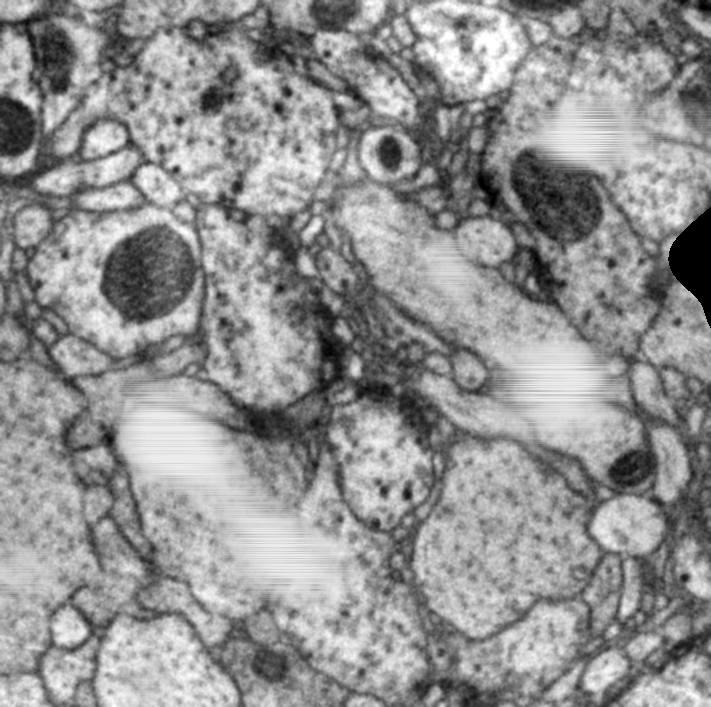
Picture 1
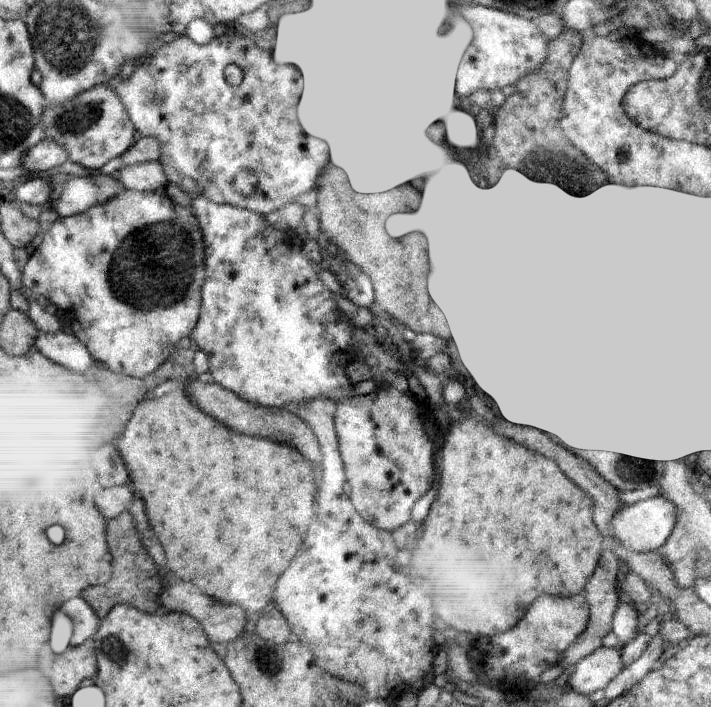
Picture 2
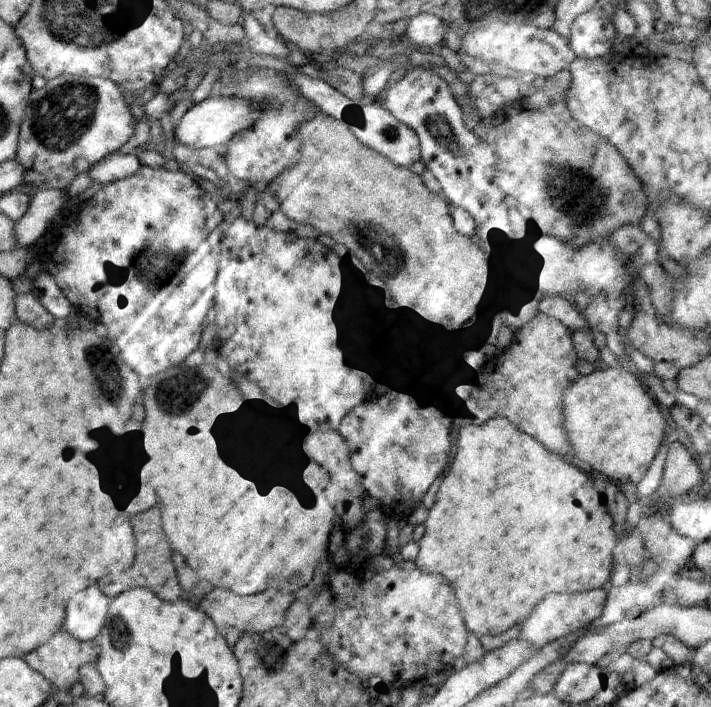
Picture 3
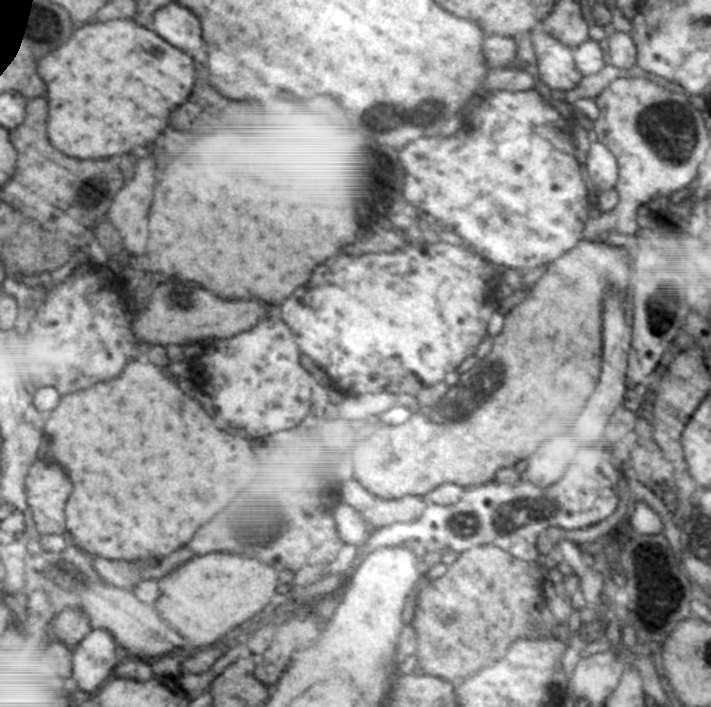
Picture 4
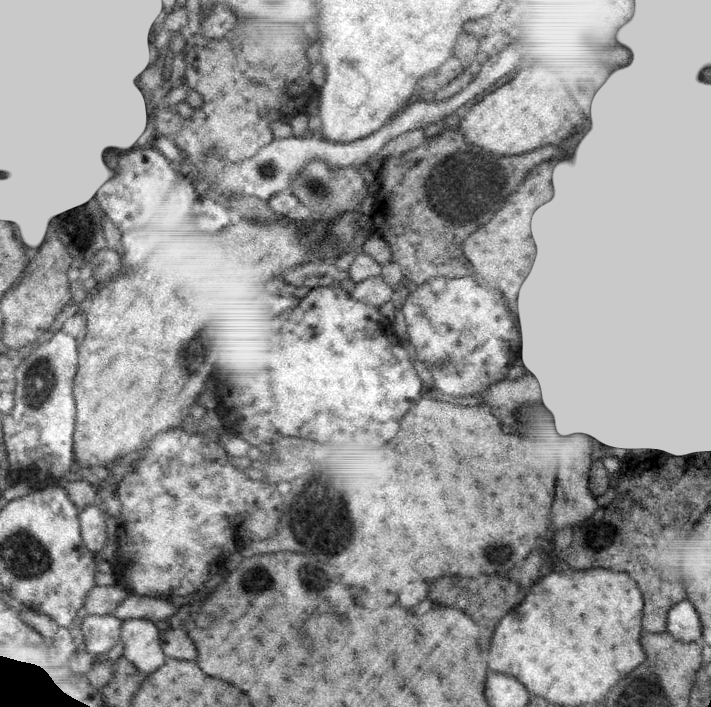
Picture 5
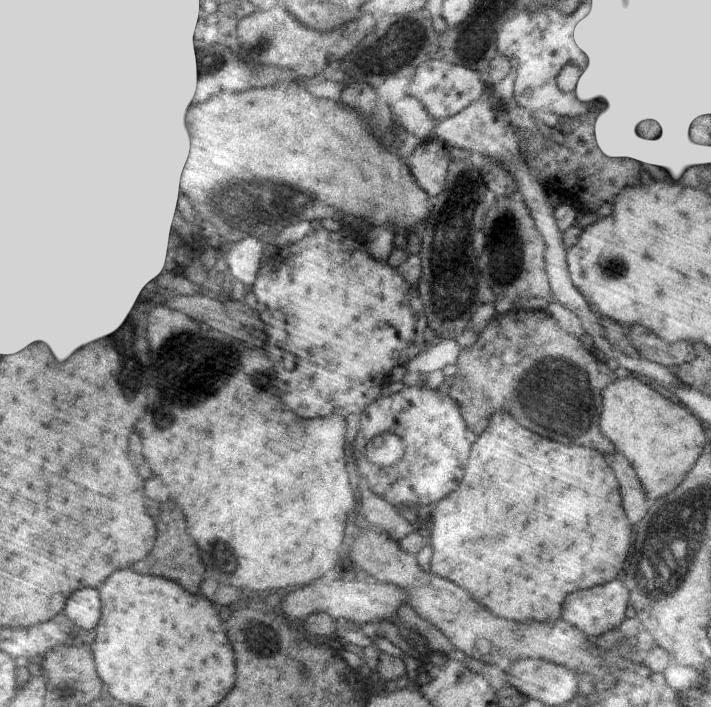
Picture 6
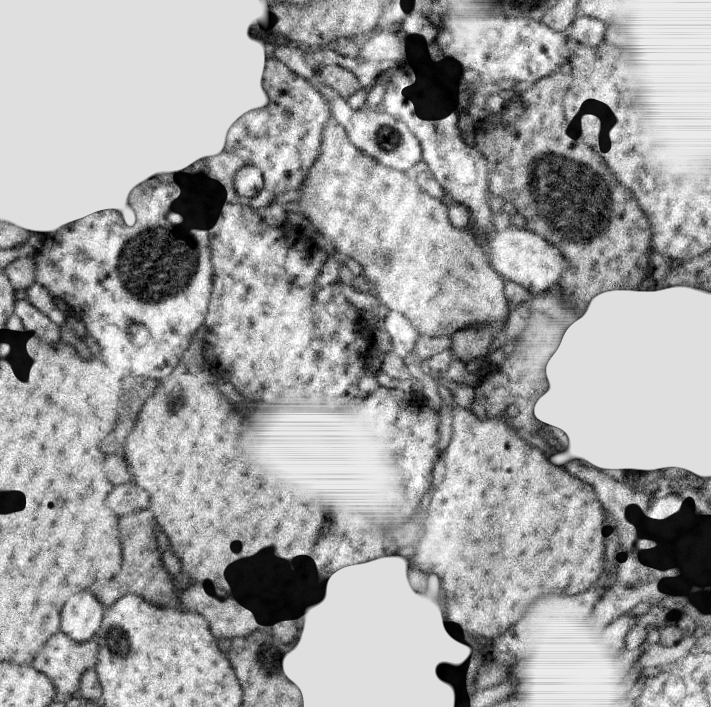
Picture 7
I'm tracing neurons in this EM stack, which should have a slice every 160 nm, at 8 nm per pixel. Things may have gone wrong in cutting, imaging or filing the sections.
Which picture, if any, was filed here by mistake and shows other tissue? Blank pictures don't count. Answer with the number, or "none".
none

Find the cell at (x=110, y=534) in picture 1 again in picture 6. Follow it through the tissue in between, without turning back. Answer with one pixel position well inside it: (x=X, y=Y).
(x=175, y=557)

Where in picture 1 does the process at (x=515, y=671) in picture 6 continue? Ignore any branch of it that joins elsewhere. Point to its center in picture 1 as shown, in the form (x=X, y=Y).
(x=602, y=673)

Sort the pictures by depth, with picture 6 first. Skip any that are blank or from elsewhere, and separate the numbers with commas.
6, 5, 4, 3, 7, 2, 1

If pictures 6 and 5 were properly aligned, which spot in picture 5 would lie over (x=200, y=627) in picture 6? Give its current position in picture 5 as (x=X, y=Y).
(x=560, y=593)

